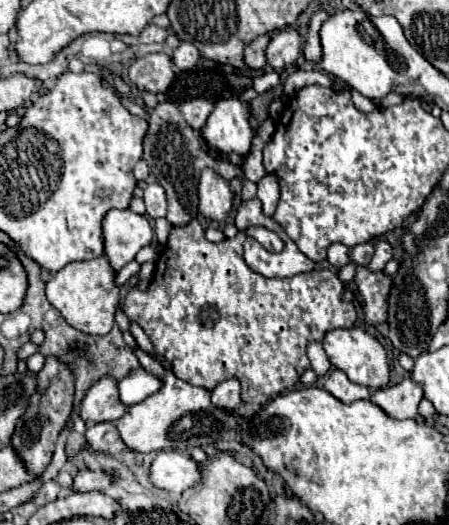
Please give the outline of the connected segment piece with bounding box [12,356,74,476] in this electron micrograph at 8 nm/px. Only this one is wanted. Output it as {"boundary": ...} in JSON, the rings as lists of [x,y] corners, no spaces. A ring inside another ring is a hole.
{"boundary":[[[48,356],[44,368],[38,372],[38,382],[40,388],[38,392],[30,398],[30,404],[26,408],[26,414],[20,418],[16,432],[12,436],[12,446],[18,452],[18,456],[24,460],[26,468],[40,476],[46,466],[52,460],[56,438],[70,418],[72,412],[72,402],[74,402],[74,374],[66,362],[60,362],[56,356]]]}

